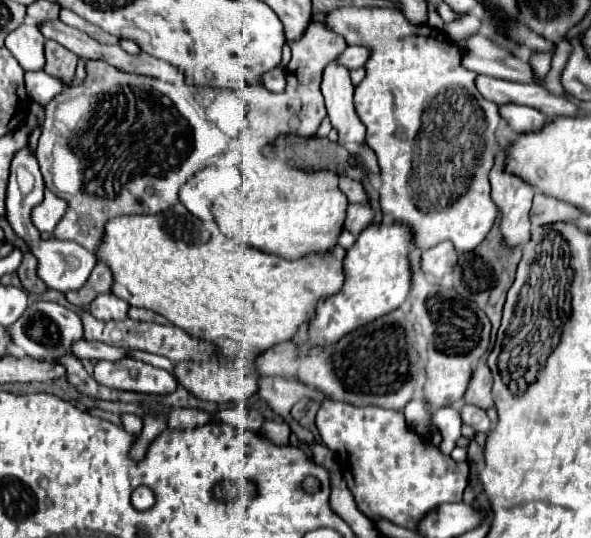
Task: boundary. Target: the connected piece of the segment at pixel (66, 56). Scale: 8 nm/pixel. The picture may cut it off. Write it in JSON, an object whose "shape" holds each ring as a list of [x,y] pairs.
{"shape":[[[47,40],[45,42],[45,58],[47,58],[47,64],[45,64],[47,74],[63,80],[63,84],[67,84],[71,88],[83,84],[83,80],[75,78],[75,66],[77,66],[79,56],[75,56],[71,50],[63,48],[61,44],[57,44],[53,40]]]}

